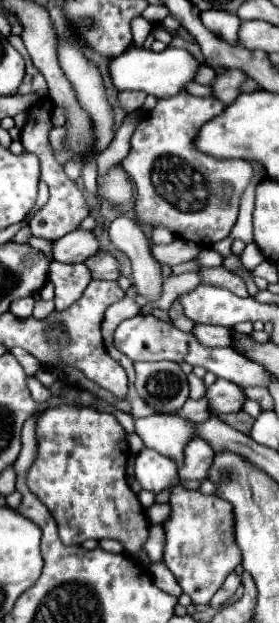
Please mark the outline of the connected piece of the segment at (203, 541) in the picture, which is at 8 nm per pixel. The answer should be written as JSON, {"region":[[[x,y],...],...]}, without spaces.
{"region":[[[181,484],[171,490],[169,506],[171,514],[163,522],[167,540],[163,562],[183,592],[193,598],[193,604],[209,604],[227,574],[241,564],[241,550],[233,536],[233,506],[215,494],[207,496],[199,490],[187,490]]]}

